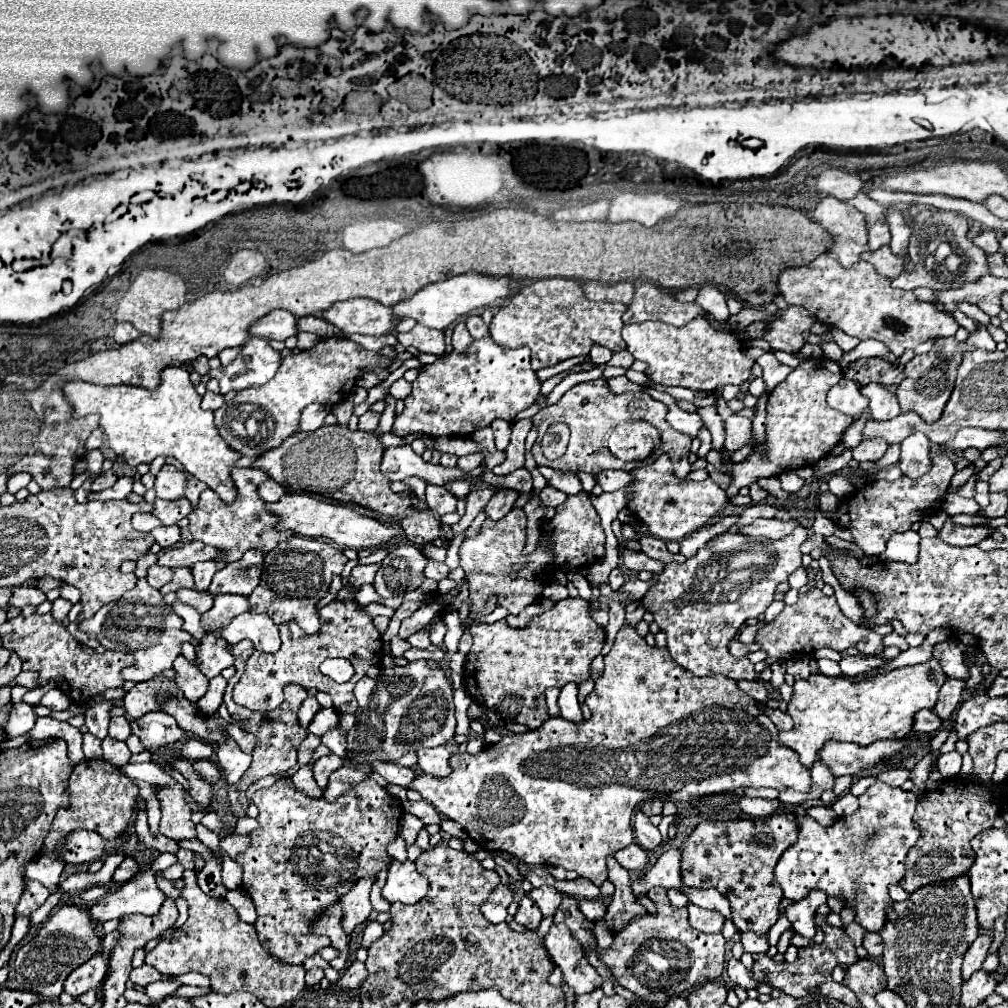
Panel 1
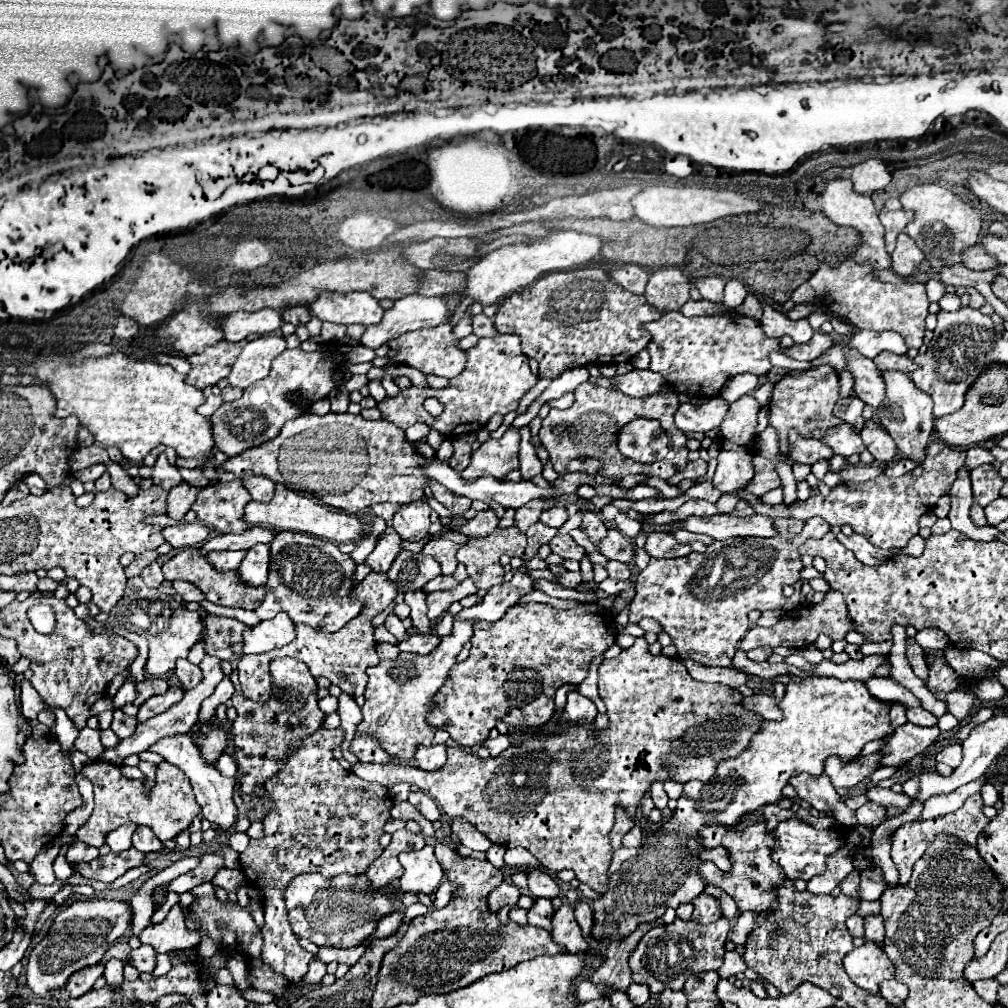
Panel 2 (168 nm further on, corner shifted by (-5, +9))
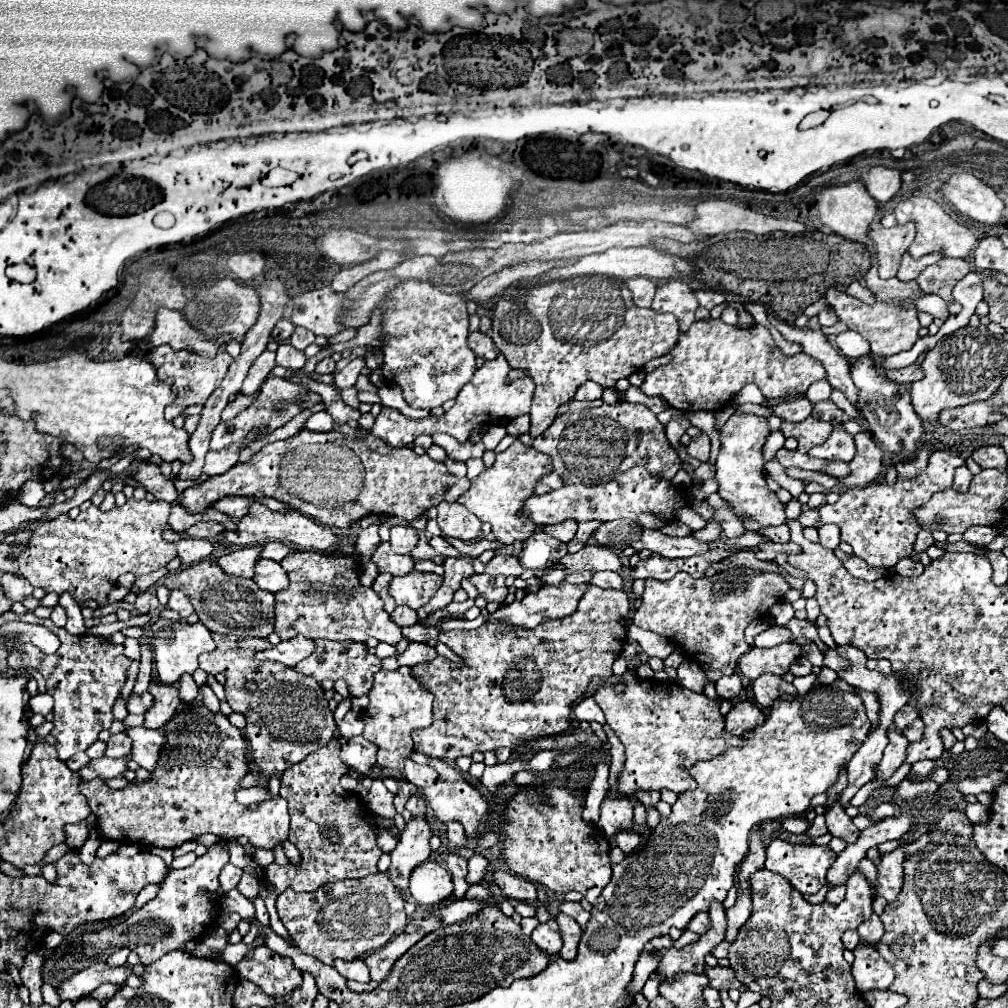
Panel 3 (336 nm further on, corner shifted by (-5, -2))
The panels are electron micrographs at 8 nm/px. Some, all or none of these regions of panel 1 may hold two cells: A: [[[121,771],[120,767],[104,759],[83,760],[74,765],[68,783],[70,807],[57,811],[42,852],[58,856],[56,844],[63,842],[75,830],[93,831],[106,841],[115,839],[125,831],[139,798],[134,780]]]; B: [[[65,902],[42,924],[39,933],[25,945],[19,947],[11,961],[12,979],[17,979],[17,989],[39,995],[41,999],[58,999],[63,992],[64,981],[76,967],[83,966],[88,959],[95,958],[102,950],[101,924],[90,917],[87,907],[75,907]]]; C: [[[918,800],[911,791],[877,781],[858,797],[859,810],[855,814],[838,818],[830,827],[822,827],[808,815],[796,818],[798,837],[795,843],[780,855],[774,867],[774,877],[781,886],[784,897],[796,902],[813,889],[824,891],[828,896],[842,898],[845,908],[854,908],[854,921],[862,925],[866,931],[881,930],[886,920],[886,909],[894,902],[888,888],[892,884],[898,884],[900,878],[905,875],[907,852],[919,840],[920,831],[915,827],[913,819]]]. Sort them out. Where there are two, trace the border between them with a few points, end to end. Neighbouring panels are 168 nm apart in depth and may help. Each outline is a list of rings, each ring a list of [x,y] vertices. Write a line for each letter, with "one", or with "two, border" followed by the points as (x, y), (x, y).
A: one
B: one
C: one

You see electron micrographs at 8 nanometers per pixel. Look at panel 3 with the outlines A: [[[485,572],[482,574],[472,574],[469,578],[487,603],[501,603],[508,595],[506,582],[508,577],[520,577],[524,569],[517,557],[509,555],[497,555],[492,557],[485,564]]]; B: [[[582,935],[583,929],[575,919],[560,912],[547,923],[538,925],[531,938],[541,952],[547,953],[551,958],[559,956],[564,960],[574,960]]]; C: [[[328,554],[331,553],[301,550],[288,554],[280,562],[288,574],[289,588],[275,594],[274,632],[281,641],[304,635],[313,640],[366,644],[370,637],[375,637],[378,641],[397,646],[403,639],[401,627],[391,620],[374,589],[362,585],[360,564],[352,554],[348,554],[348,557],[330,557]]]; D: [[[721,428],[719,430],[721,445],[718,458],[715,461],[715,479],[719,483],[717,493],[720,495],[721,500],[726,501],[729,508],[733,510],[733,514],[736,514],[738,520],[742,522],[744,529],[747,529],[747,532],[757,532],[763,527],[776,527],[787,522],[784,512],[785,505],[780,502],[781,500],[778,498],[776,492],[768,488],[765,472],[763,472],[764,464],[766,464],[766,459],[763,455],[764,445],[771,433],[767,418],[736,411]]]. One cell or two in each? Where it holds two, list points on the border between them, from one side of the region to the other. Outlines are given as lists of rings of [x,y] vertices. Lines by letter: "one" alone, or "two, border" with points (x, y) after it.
A: one
B: two, border (555, 918), (562, 940), (562, 946), (558, 952), (559, 955)
C: one
D: one

